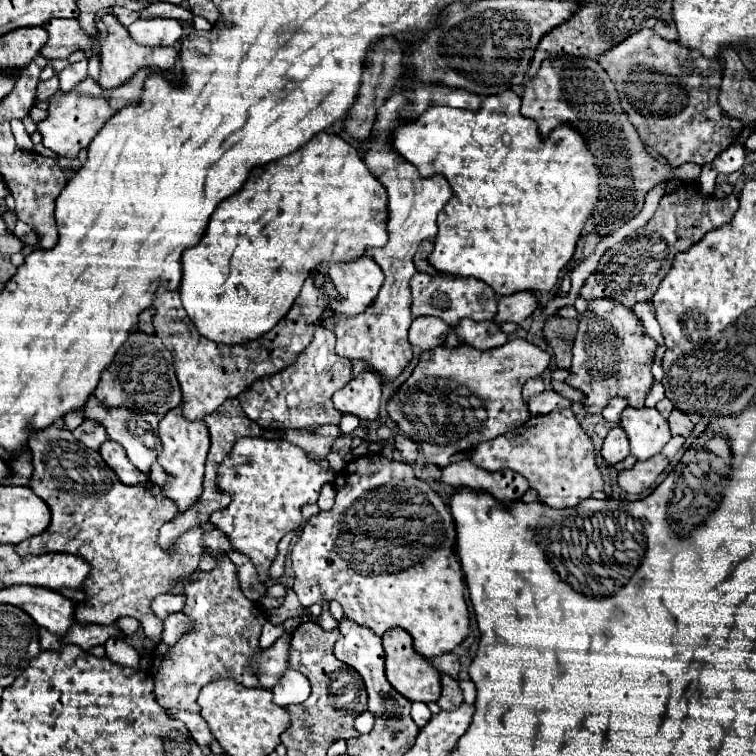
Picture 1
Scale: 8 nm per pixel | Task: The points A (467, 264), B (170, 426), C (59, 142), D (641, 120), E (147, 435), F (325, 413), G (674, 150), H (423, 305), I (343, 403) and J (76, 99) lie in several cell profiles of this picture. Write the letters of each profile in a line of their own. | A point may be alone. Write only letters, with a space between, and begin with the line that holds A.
A
B
C J
D G
E
F
H
I

